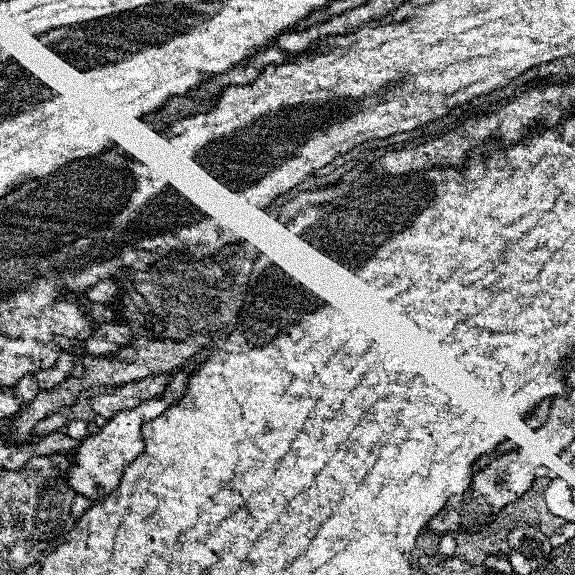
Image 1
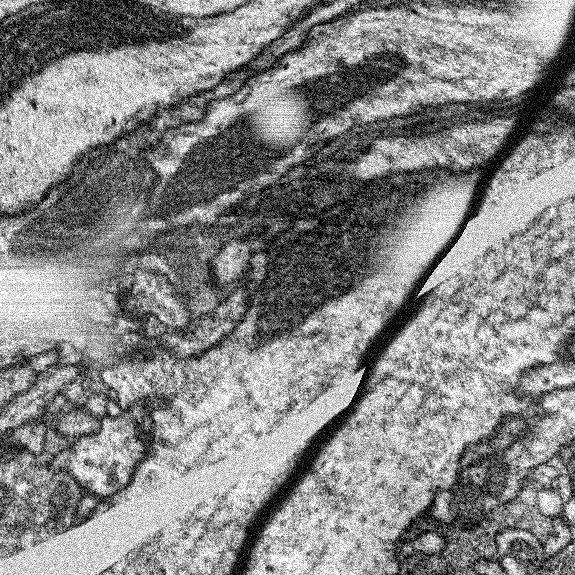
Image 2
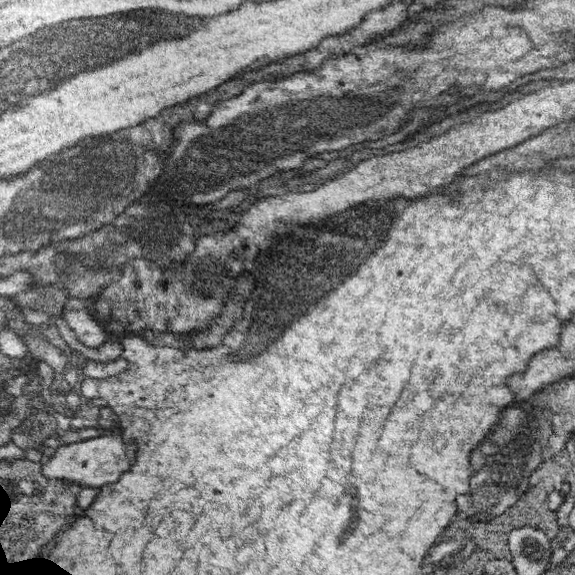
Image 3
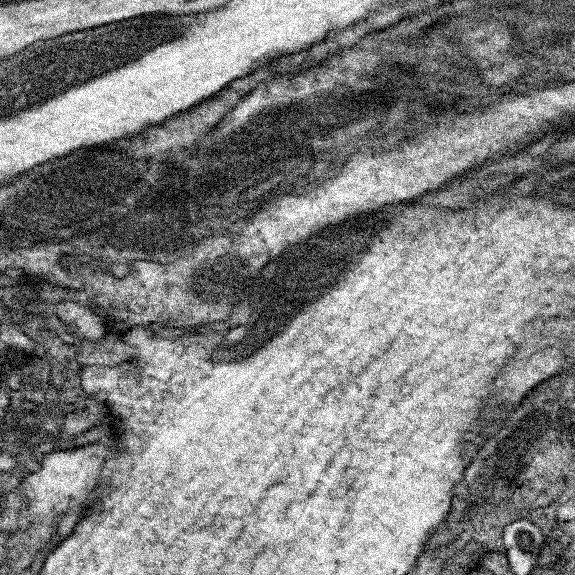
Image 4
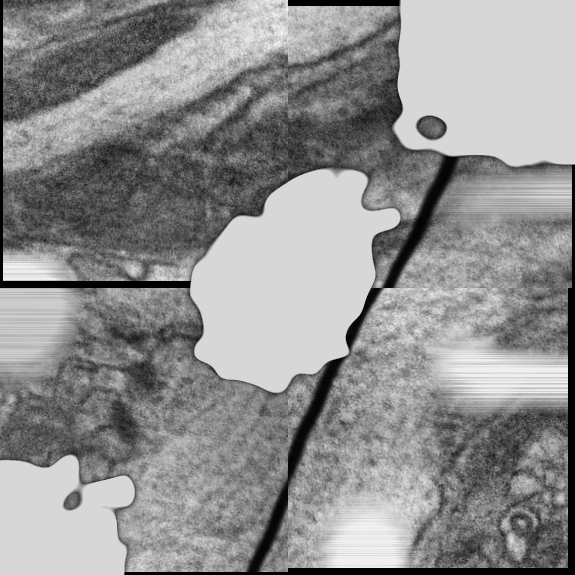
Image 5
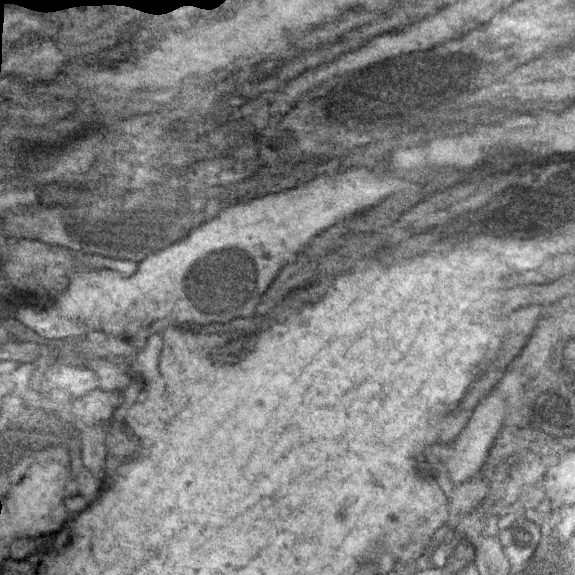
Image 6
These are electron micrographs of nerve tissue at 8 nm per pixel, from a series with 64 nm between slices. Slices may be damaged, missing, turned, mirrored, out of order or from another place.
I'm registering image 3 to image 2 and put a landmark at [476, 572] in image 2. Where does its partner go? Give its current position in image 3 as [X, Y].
[491, 573]

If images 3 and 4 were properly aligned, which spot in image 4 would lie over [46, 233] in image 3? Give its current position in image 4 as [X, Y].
[36, 234]

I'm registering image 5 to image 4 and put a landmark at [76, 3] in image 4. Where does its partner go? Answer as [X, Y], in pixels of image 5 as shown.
[90, 2]

